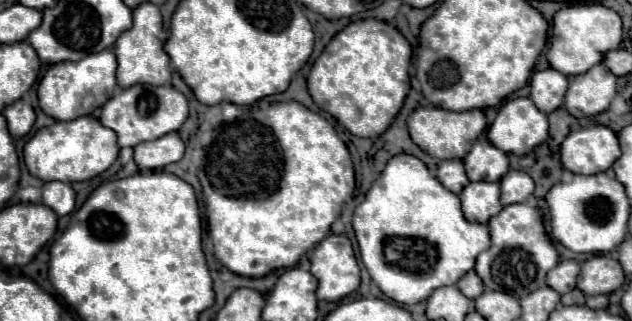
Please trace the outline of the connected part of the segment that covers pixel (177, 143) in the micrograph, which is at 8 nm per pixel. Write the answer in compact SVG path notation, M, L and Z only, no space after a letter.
M176 132L164 134L158 140L142 142L134 148L134 162L138 168L164 168L184 156L184 142Z

